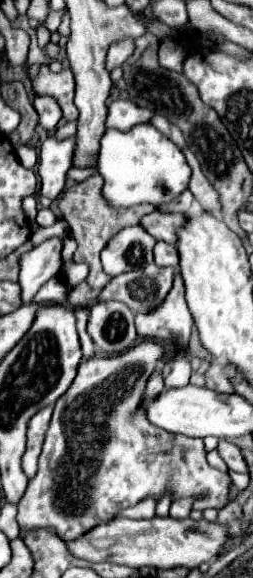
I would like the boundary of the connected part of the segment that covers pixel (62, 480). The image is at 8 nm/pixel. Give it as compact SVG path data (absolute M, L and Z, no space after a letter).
M145 338L125 352L81 360L75 384L71 384L71 388L55 402L53 420L39 456L39 470L35 478L29 480L29 486L17 504L21 538L31 530L49 528L63 542L71 542L77 540L77 536L83 536L83 532L89 532L89 528L95 528L107 520L115 520L123 508L135 506L147 496L161 500L169 490L173 492L173 500L185 496L197 498L193 504L197 510L223 508L229 502L231 478L229 474L223 474L207 464L203 440L191 440L187 436L163 432L161 428L155 428L147 416L143 416L143 412L139 412L139 400L143 400L145 384L163 358L165 346Z

